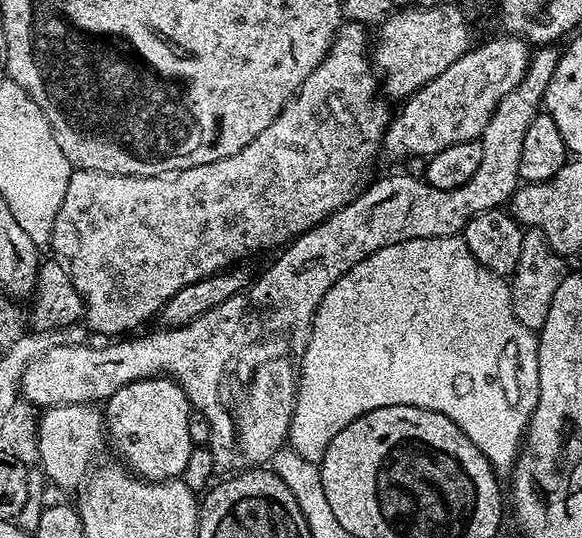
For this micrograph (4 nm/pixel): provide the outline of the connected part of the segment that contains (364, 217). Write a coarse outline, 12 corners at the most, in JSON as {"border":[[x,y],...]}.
{"border":[[532,51],[467,184],[370,181],[191,324],[27,364],[33,406],[172,378],[218,471],[286,445],[329,289],[502,209],[561,55]]}

